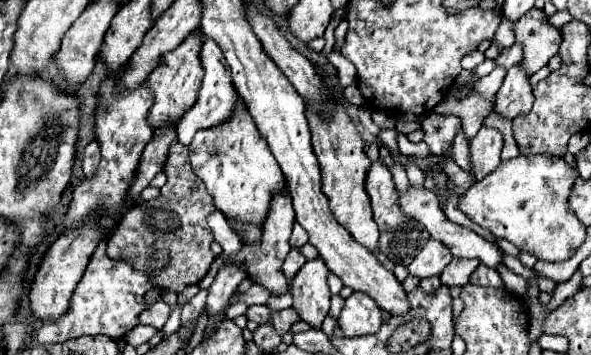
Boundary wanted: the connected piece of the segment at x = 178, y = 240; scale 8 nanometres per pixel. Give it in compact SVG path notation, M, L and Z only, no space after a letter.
M179 142L171 144L163 172L167 176L167 182L161 188L161 196L149 202L135 204L135 208L131 208L123 216L119 228L109 238L109 256L127 256L127 260L133 260L135 268L143 270L155 250L169 250L169 266L163 268L159 274L153 274L151 280L157 288L171 288L175 292L181 292L183 288L197 284L215 260L213 252L209 250L209 244L213 242L213 232L207 224L207 216L215 210L215 206L211 196L207 194L203 180L193 174L187 146Z

